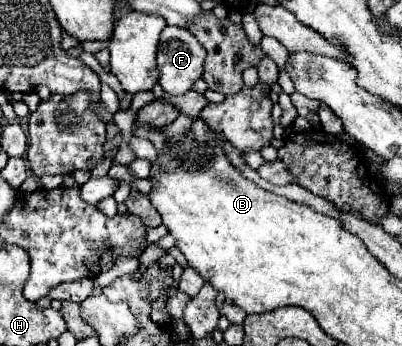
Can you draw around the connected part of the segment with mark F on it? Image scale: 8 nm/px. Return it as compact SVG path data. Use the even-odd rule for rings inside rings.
M165 26L159 40L157 66L161 70L159 84L171 94L179 96L191 90L193 82L203 74L205 48L197 38L179 26Z

